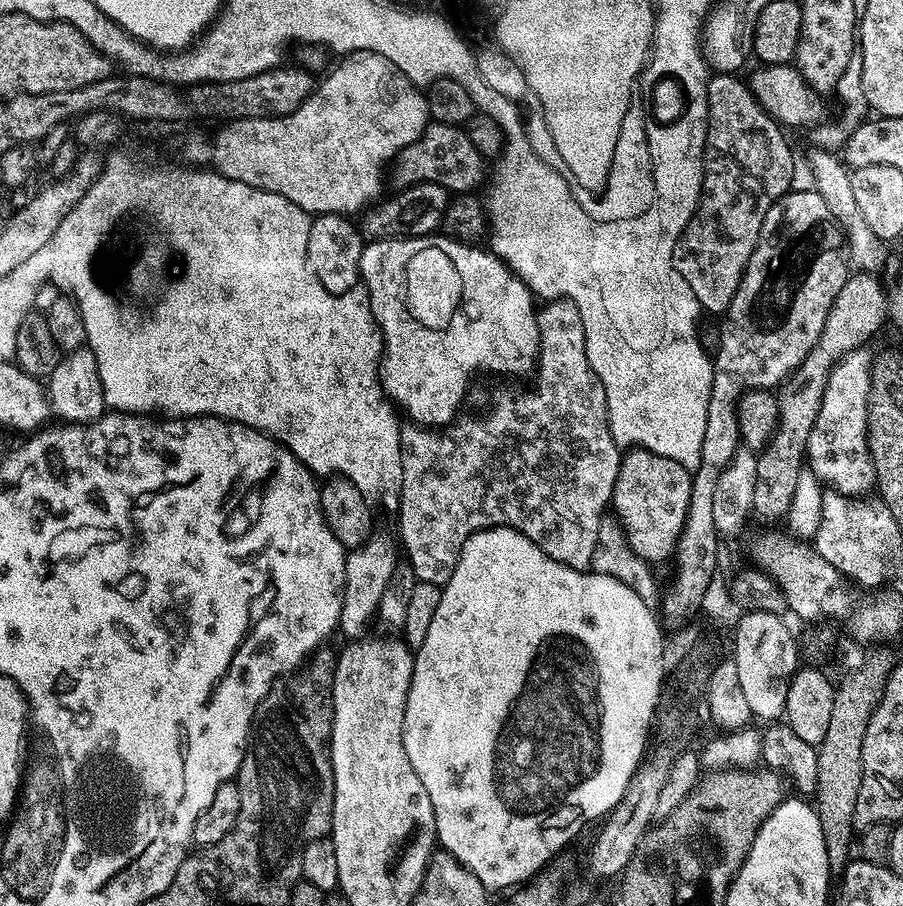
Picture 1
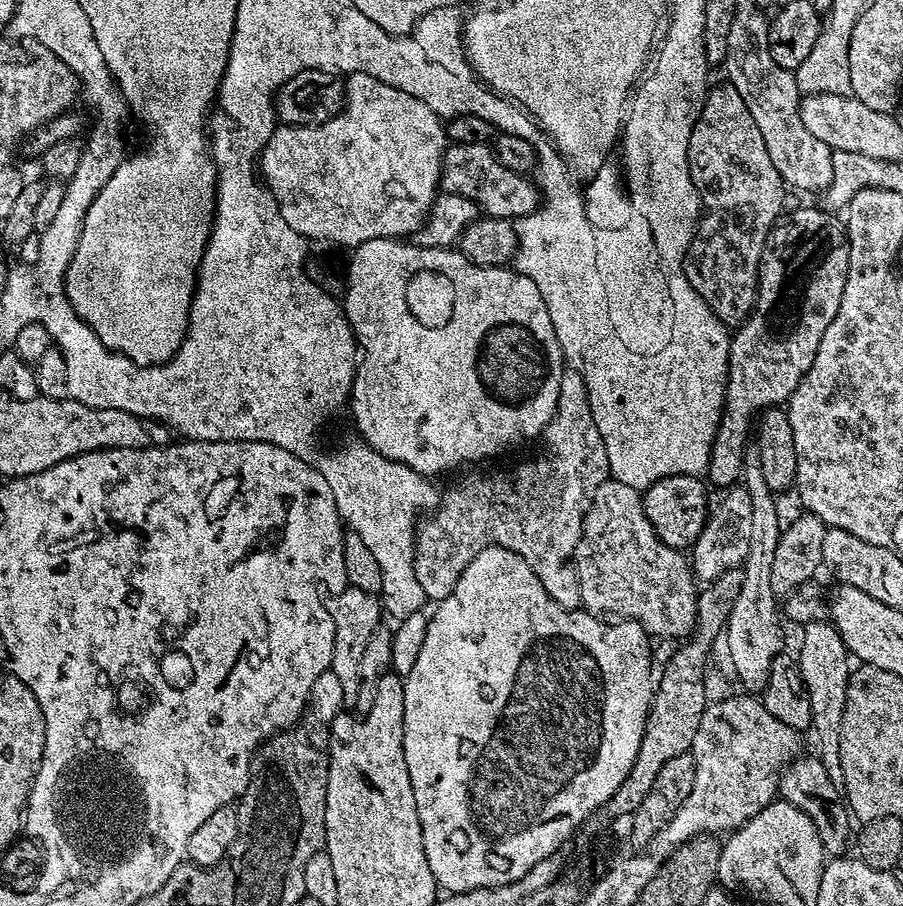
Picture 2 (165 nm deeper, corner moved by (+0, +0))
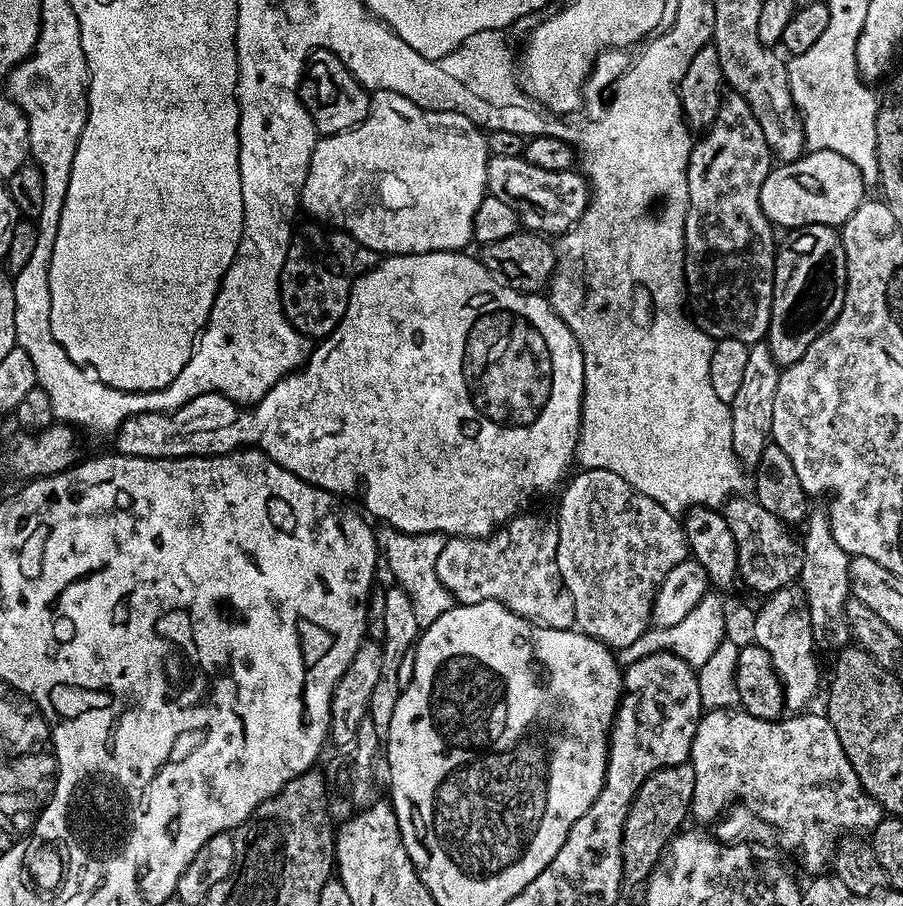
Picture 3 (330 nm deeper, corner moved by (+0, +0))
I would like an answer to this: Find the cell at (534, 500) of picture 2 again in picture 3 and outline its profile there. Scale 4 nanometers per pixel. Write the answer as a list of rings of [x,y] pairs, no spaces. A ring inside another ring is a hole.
[[[527,512],[513,516],[507,524],[500,525],[488,536],[453,536],[445,539],[436,563],[438,582],[442,582],[446,590],[450,590],[456,604],[477,604],[496,600],[534,624],[541,624],[554,630],[566,630],[575,625],[576,619],[574,598],[570,598],[570,590],[566,590],[562,582],[562,574],[556,561],[558,554],[556,522],[551,515],[539,516],[536,512]]]

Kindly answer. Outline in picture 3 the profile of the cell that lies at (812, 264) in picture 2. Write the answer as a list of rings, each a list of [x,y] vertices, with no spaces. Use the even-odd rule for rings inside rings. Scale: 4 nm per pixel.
[[[821,224],[790,228],[776,245],[776,268],[772,271],[772,313],[766,341],[780,366],[798,362],[802,354],[838,318],[844,305],[846,258],[843,239]]]

